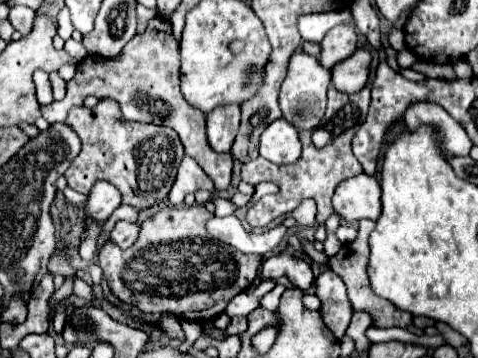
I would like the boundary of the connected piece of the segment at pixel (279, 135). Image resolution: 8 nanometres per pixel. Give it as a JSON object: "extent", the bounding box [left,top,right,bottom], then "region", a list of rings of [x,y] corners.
{"extent":[259,119,301,163],"region":[[[285,119],[273,121],[261,135],[259,155],[271,163],[295,163],[301,155],[301,141],[297,129]]]}

